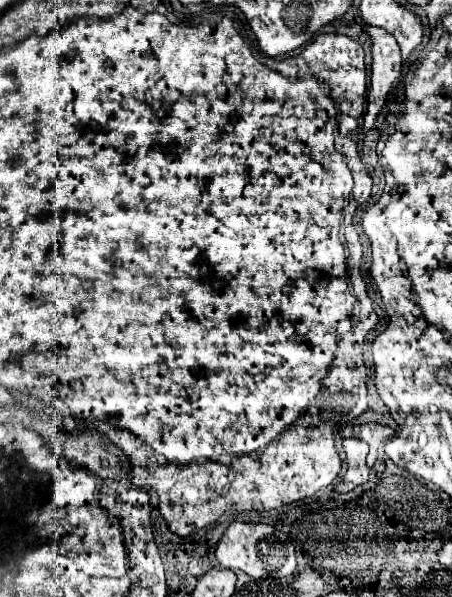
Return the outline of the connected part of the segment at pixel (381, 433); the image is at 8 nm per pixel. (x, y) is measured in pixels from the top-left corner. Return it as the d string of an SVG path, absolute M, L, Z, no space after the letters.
M378 422L365 423L360 426L358 437L369 445L369 455L366 462L372 467L379 456L383 456L385 444L395 436L395 431L389 426Z

